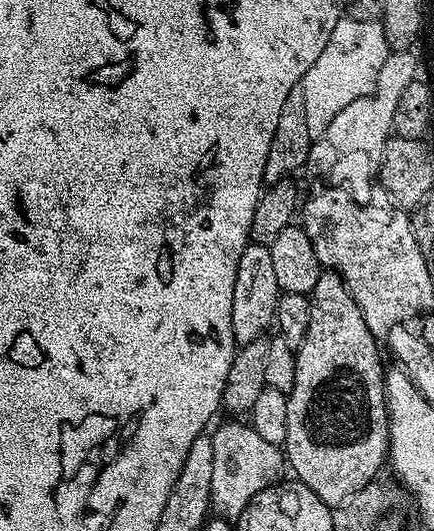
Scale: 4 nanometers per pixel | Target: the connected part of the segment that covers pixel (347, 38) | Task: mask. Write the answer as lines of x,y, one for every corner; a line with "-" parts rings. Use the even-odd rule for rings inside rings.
344,16
336,24
323,53
309,68
300,85
304,94
304,110
307,111
311,141
316,142
325,137
333,118
345,106
350,106
374,92
376,78
379,77
389,53
387,36
383,32
381,21
357,22

